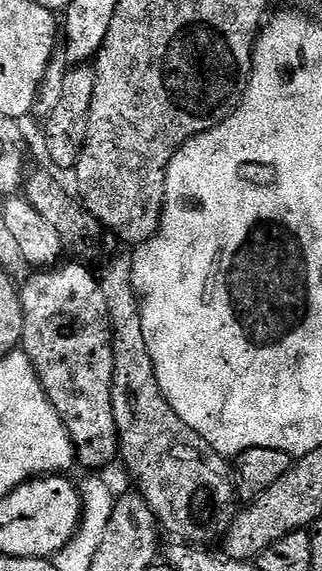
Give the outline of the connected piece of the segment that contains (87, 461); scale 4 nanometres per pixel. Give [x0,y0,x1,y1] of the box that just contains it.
[21,261,119,472]

